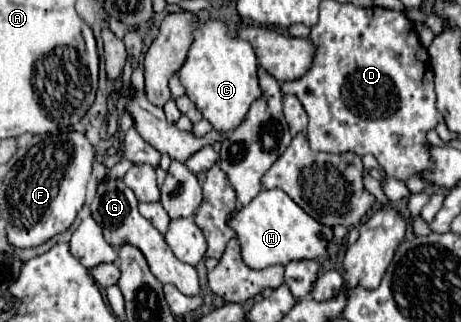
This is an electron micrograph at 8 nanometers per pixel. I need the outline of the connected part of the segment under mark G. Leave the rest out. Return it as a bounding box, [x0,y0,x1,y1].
[88,177,200,295]

